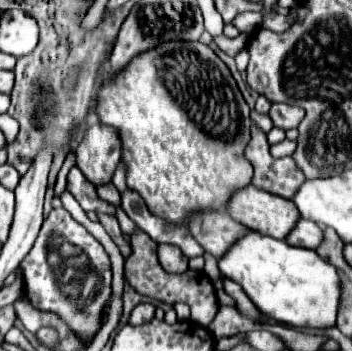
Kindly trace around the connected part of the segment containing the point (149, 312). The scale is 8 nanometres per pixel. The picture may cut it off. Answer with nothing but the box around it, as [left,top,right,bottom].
[130,303,154,325]

